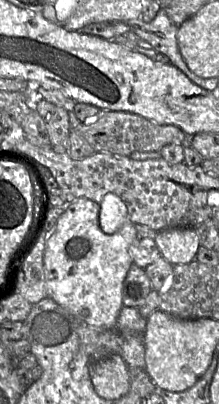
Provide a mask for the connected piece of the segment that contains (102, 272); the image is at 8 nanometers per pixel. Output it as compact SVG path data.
M78 198L68 202L67 209L59 217L52 233L45 243L43 264L47 296L60 306L74 314L80 323L86 323L97 329L114 329L123 305L122 291L124 280L133 264L132 246L137 240L135 224L127 220L113 234L104 233L99 226L100 204Z

